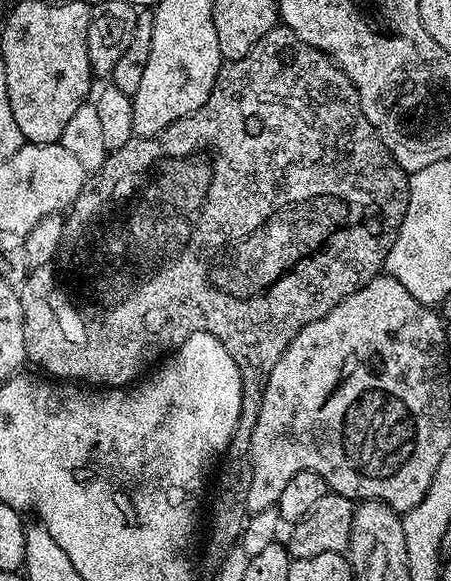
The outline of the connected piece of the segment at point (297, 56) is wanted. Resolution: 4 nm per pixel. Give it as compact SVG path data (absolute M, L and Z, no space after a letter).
M279 23L274 26L272 31L268 31L268 35L264 35L264 39L260 39L260 43L256 43L256 47L252 51L248 51L248 55L244 55L235 61L226 61L223 64L222 70L216 75L216 83L212 87L208 99L204 99L204 107L192 111L192 115L184 115L184 119L176 119L176 123L164 127L164 131L160 131L155 137L139 137L135 135L131 137L128 143L124 143L124 147L111 149L107 152L106 162L102 164L101 169L97 170L87 180L86 186L80 191L80 195L74 200L74 204L69 210L66 217L66 234L62 237L62 245L58 249L57 255L54 256L54 260L49 265L37 266L20 287L22 314L24 315L24 347L26 348L27 362L31 366L39 365L39 367L34 367L41 370L43 374L49 375L54 379L61 379L67 383L85 383L90 387L126 387L131 383L137 382L159 360L158 325L186 325L184 327L186 333L211 333L212 335L216 335L216 339L220 339L220 343L224 343L228 355L232 355L232 359L240 371L240 379L242 380L240 419L236 423L236 431L232 435L230 446L227 447L224 456L221 458L220 465L222 464L222 470L218 473L218 482L214 485L214 502L210 505L210 545L218 552L218 555L225 554L227 549L241 538L248 520L248 487L252 487L252 463L250 462L252 431L256 431L256 419L260 419L260 403L264 403L264 387L268 387L268 379L272 375L272 367L276 367L276 363L280 363L280 355L284 355L288 343L292 343L292 339L296 339L296 335L300 331L304 331L304 327L308 327L308 323L316 323L316 319L328 315L328 311L332 311L332 307L336 307L336 303L348 299L348 295L360 291L360 287L364 287L372 278L379 276L383 272L388 251L392 247L392 243L396 243L398 232L404 223L404 215L408 211L409 198L409 176L396 163L396 159L392 159L388 147L384 147L380 135L376 135L372 123L368 123L368 119L360 107L360 95L356 91L352 79L348 79L348 75L328 54L316 47L312 47L312 43L304 43L304 39L300 39L300 35L296 35L296 31L292 31Z

